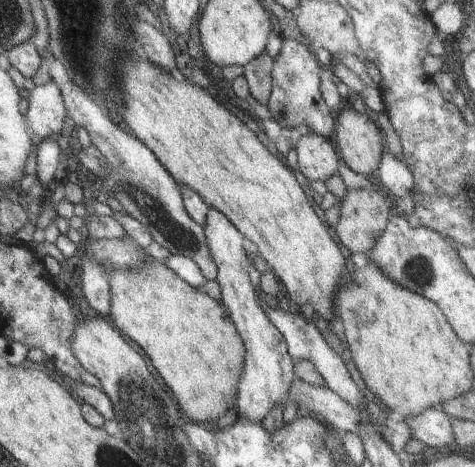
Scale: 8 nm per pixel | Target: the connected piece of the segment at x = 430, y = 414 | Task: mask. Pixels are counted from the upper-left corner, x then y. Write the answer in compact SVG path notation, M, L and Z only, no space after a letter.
M434 405L432 409L424 409L424 411L418 413L418 415L404 416L404 421L406 421L406 425L410 427L410 431L414 433L412 437L418 439L418 441L422 441L424 445L433 446L434 448L442 448L448 445L452 448L457 448L456 441L454 441L454 437L452 437L452 419L444 413L441 406Z

